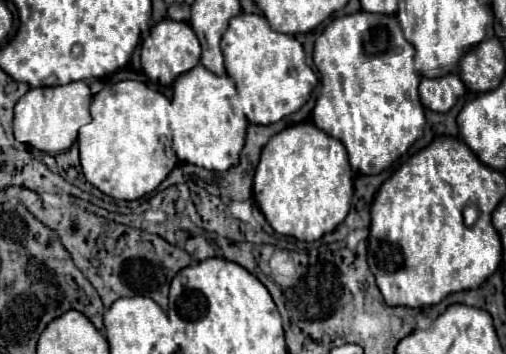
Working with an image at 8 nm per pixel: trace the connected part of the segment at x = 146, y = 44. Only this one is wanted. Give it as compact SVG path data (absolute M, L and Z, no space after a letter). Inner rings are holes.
M166 17L160 23L156 23L150 29L150 35L142 41L140 57L142 57L142 69L150 81L160 85L172 85L180 73L190 71L200 63L200 43L188 23Z

